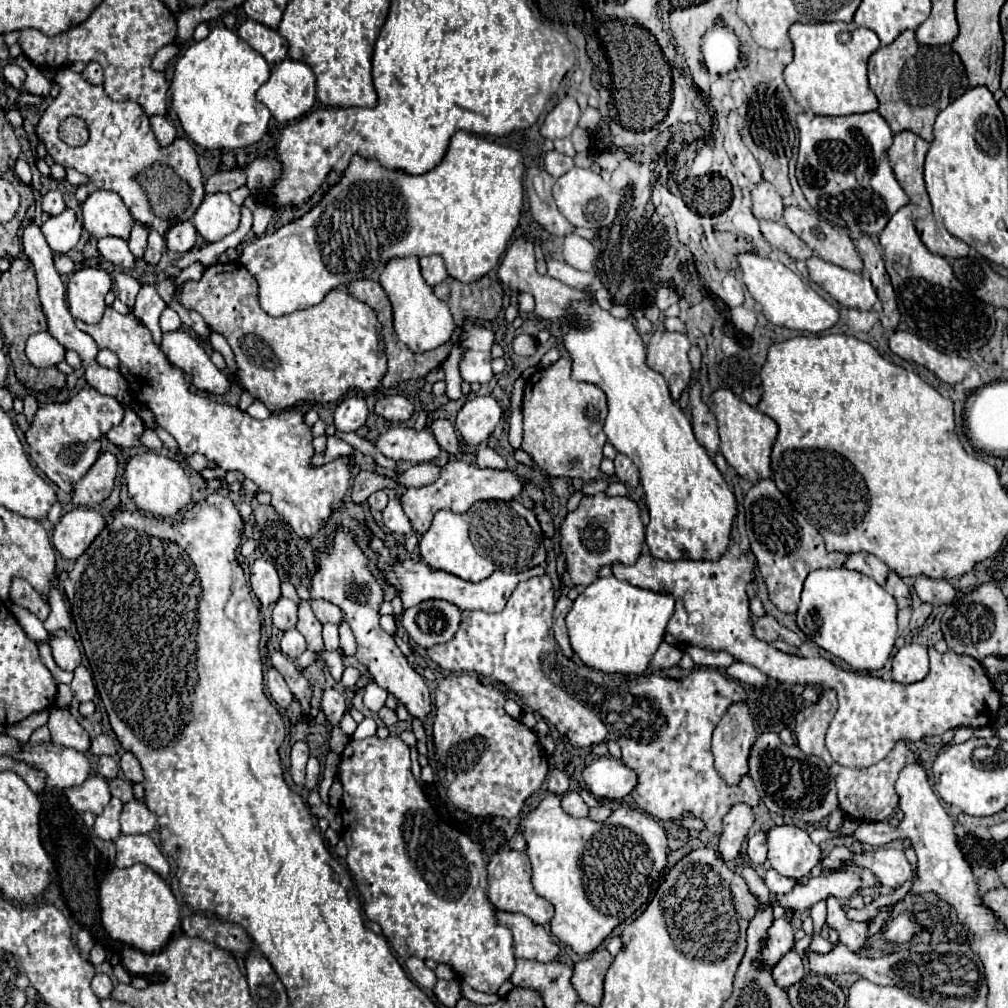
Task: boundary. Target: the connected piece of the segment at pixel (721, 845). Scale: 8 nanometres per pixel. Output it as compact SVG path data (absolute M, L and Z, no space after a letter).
M744 803L734 805L726 815L724 815L724 831L718 841L718 853L724 861L732 861L740 853L740 845L748 833L748 829L754 823L752 809Z

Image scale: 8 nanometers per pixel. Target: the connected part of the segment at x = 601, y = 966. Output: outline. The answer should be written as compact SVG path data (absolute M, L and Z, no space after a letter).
M602 947L590 953L586 959L578 961L574 967L572 985L584 1003L598 1007L604 993L604 975L612 963L612 955Z

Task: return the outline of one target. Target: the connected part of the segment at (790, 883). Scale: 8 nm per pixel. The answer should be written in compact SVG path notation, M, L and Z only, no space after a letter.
M768 869L764 873L764 881L768 885L768 889L774 893L774 895L784 895L784 893L790 893L796 885L796 879L792 877L786 877L786 875L780 875L778 871L772 871Z

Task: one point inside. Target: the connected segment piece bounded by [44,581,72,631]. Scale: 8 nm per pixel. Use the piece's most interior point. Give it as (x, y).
(58, 618)

